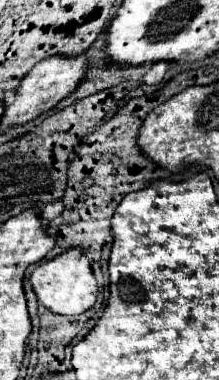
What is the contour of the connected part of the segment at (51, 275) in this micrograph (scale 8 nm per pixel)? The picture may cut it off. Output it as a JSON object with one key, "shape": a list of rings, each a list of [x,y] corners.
{"shape":[[[71,248],[59,254],[57,258],[47,260],[45,264],[39,264],[33,270],[29,280],[33,284],[33,292],[37,294],[37,300],[55,314],[65,314],[65,316],[83,314],[97,300],[97,282],[95,282],[91,264],[79,248]]]}

